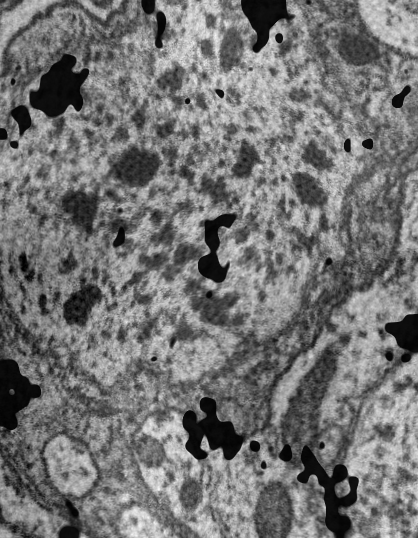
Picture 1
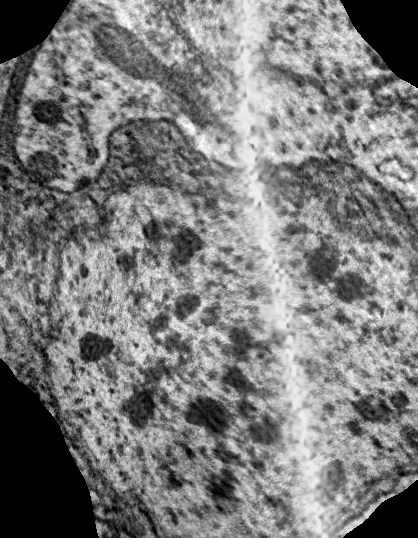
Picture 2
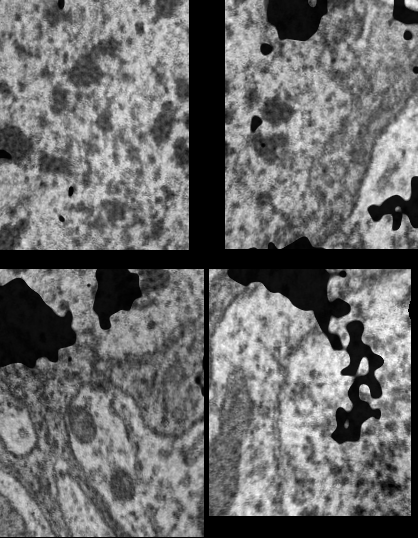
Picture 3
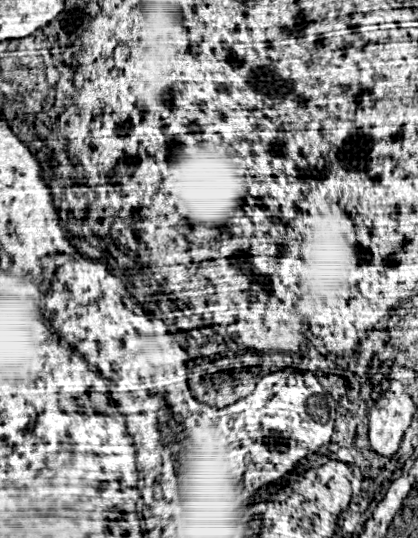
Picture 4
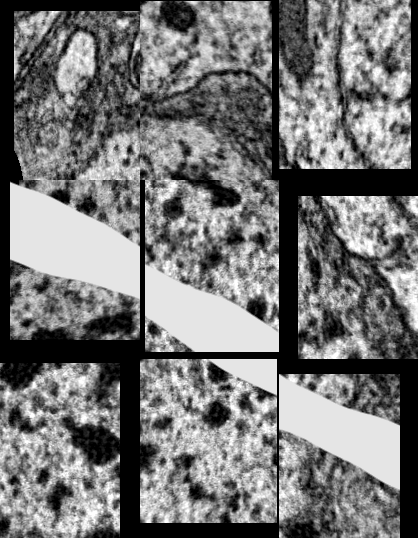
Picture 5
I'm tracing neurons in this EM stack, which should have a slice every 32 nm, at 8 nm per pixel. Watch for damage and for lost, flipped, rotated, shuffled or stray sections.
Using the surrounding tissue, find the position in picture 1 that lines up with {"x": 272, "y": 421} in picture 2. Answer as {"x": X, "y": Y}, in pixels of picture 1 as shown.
{"x": 176, "y": 133}

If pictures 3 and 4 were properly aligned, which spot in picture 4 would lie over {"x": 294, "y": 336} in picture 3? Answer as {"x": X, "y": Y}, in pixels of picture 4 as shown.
{"x": 93, "y": 356}

